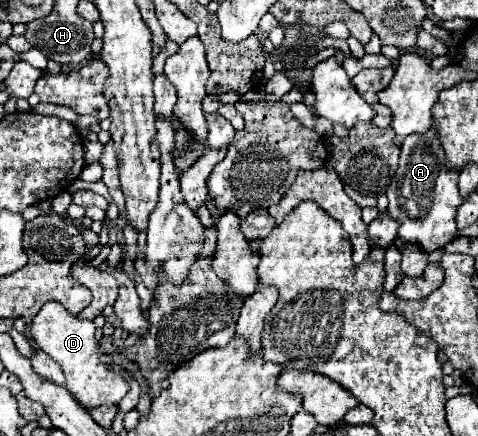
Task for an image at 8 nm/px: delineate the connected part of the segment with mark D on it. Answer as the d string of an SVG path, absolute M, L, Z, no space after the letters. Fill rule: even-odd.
M46 302L42 306L42 310L34 316L30 334L36 342L36 346L62 366L68 390L84 406L96 408L100 404L118 404L126 396L128 382L122 376L114 374L110 370L110 366L100 360L100 354L96 348L96 338L94 338L96 326L92 320L80 320L80 318L72 316L58 302Z

